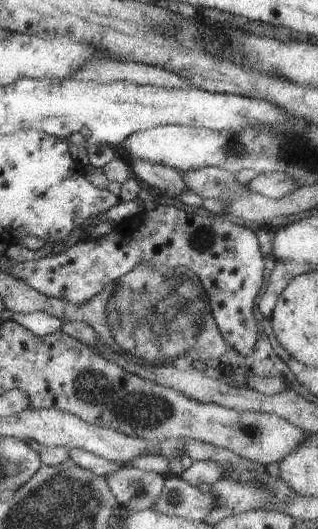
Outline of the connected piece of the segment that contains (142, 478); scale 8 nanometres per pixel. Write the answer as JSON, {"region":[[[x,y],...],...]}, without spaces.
{"region":[[[132,466],[119,468],[104,477],[119,505],[135,512],[147,510],[157,500],[164,478]]]}

